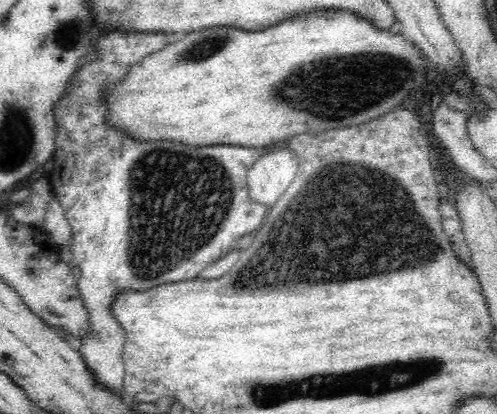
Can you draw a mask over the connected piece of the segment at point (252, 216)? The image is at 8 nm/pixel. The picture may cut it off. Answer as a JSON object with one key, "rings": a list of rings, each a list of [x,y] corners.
{"rings":[[[114,30],[110,32],[95,31],[92,34],[92,51],[89,53],[80,68],[76,70],[66,94],[56,102],[54,106],[54,117],[56,117],[56,136],[54,136],[55,152],[52,158],[54,162],[54,169],[48,175],[48,180],[54,189],[54,197],[60,201],[60,205],[65,213],[65,218],[71,226],[71,239],[69,248],[72,252],[72,264],[80,268],[80,276],[76,280],[78,285],[79,295],[82,297],[82,302],[85,304],[87,315],[89,316],[90,332],[82,335],[75,343],[79,353],[82,355],[86,366],[89,367],[91,374],[94,374],[95,380],[104,388],[109,388],[113,392],[118,392],[120,396],[122,393],[128,396],[124,390],[124,364],[122,364],[122,348],[124,348],[124,330],[118,326],[117,320],[110,312],[111,302],[119,292],[124,289],[132,289],[132,291],[141,291],[142,289],[154,288],[160,284],[178,283],[182,280],[189,280],[197,278],[208,266],[227,252],[230,252],[244,234],[253,234],[263,223],[267,217],[269,208],[265,205],[260,205],[259,202],[252,202],[248,196],[248,180],[247,175],[250,168],[269,151],[270,147],[260,148],[243,148],[240,146],[218,144],[218,146],[204,146],[204,148],[194,148],[194,146],[186,146],[180,142],[170,142],[170,140],[148,140],[148,142],[140,142],[140,140],[132,140],[130,136],[126,136],[124,131],[120,132],[118,128],[108,126],[106,122],[106,101],[104,101],[104,90],[108,86],[112,86],[114,82],[120,82],[122,78],[126,78],[128,70],[138,64],[144,56],[162,50],[166,44],[173,37],[162,32],[128,32]]]}

